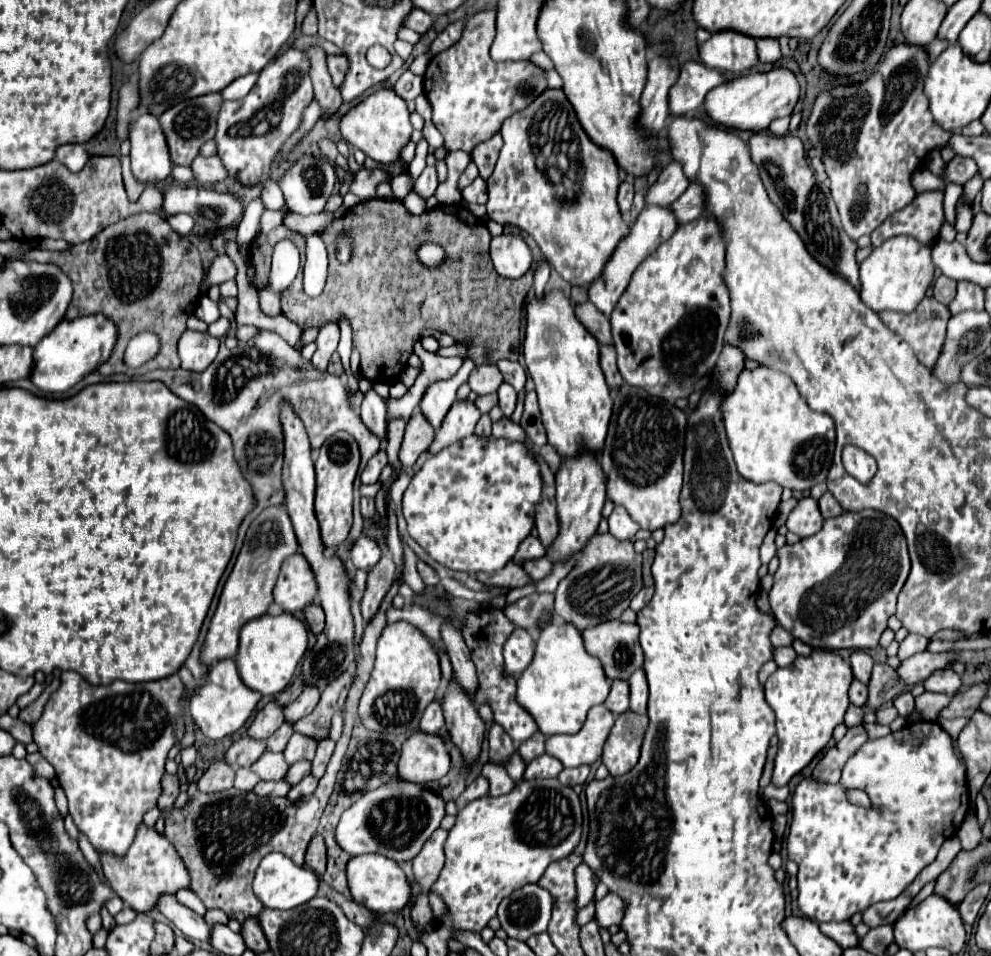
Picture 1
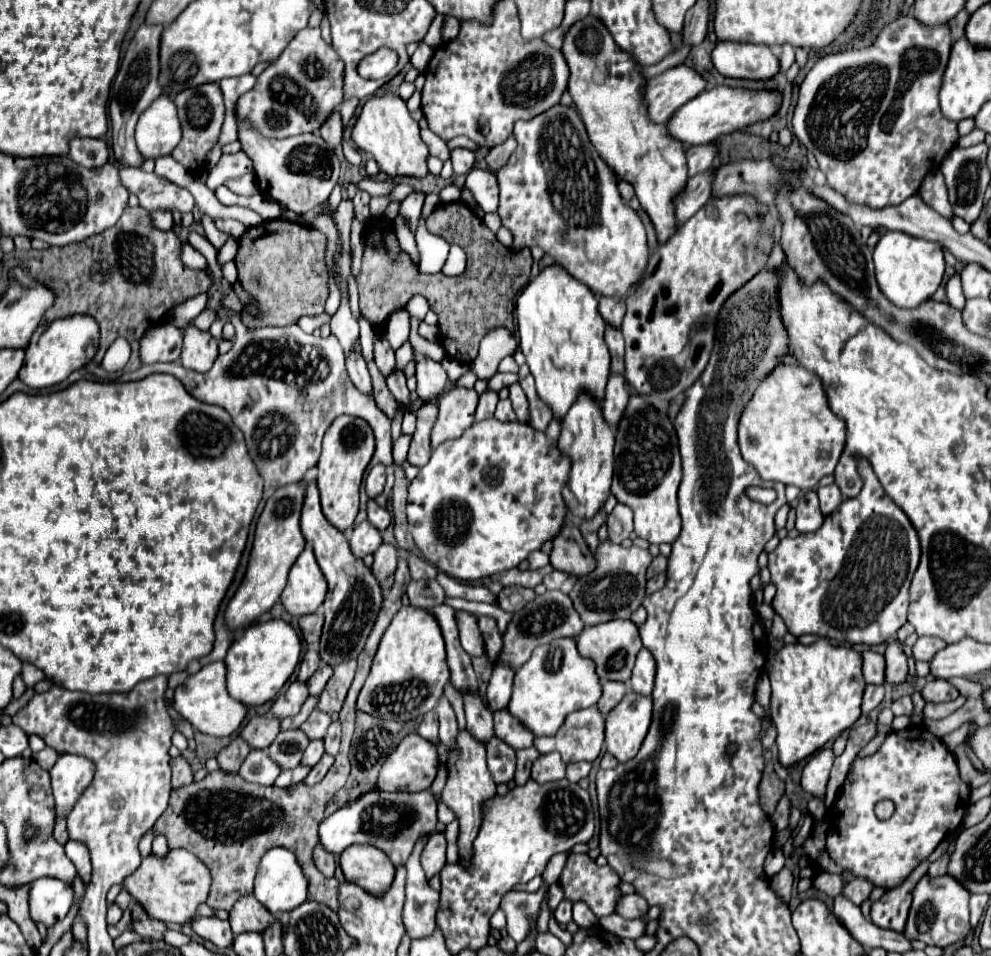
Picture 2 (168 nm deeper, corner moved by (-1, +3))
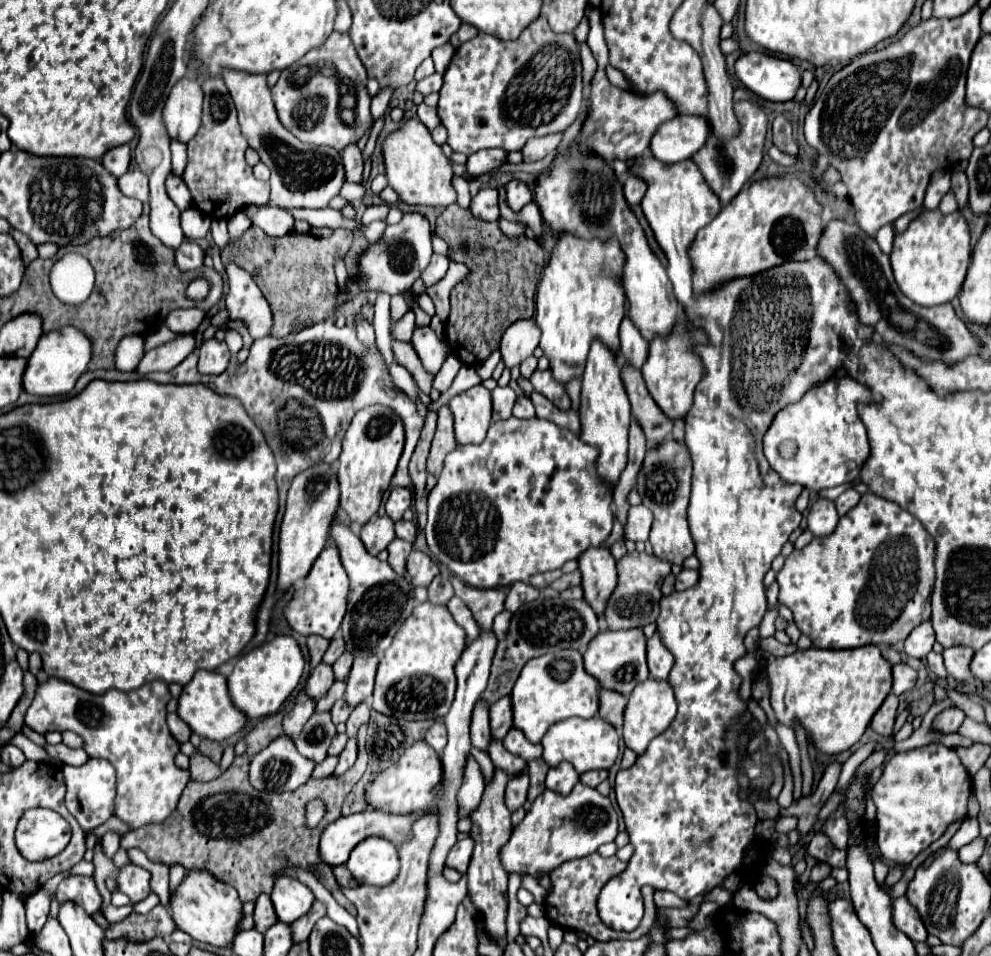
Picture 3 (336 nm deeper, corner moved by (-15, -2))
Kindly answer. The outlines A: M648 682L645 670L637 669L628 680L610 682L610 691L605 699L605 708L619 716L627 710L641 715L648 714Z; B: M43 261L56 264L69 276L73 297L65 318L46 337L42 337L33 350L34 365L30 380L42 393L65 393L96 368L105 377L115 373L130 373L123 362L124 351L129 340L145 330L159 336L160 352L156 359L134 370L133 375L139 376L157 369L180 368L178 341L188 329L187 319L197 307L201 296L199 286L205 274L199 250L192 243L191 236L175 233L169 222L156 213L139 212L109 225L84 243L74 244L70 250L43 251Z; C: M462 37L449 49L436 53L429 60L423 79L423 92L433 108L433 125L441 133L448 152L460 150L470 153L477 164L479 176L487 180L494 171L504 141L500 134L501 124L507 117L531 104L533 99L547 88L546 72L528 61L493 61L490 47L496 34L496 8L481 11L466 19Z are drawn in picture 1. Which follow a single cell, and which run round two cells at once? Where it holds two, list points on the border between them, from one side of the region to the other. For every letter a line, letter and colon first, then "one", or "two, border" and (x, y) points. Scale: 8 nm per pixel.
A: two, border (628, 680), (629, 695), (630, 709)
B: two, border (64, 319), (100, 311), (116, 326), (117, 338), (112, 353), (97, 368)
C: two, border (499, 132), (496, 131), (487, 140), (478, 143), (470, 152)

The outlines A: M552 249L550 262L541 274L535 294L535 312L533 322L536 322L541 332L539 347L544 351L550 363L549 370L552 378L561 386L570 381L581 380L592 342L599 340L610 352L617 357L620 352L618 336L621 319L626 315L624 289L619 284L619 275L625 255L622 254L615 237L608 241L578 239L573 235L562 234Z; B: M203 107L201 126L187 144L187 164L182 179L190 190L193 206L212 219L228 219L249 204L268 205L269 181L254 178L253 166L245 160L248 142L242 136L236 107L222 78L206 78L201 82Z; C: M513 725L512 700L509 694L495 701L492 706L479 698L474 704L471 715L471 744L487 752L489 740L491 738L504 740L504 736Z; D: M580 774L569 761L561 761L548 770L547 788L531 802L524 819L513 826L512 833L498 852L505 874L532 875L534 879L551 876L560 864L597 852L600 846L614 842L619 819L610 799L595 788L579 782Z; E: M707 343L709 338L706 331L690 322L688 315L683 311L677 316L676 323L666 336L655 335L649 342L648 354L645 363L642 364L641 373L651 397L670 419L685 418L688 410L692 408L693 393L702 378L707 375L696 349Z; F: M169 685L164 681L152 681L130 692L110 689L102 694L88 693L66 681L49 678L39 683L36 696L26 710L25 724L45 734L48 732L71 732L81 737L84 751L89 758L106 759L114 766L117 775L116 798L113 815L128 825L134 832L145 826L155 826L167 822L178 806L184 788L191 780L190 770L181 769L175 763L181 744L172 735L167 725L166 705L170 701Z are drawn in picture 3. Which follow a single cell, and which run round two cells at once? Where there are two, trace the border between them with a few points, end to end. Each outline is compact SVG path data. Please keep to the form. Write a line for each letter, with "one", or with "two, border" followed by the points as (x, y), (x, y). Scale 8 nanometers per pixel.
A: one
B: one
C: two, border (490, 706), (488, 719), (491, 737)
D: two, border (579, 782), (565, 794), (547, 789)
E: one
F: one

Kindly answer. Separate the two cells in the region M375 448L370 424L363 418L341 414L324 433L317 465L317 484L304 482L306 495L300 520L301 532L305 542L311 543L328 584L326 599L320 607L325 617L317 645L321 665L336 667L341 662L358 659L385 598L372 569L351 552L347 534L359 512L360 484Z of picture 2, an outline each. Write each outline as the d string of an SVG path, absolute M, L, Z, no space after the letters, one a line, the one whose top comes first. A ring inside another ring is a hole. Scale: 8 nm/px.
M341 414L324 433L317 465L317 487L322 513L340 531L348 532L354 525L354 519L359 512L360 484L375 448L374 432L370 424L360 417Z
M310 481L304 483L306 495L300 520L301 532L305 542L311 543L316 561L328 584L326 599L320 607L325 622L317 647L321 665L336 667L341 662L358 659L376 623L385 595L372 569L367 568L363 560L351 552L347 532L338 530L322 513L317 484Z

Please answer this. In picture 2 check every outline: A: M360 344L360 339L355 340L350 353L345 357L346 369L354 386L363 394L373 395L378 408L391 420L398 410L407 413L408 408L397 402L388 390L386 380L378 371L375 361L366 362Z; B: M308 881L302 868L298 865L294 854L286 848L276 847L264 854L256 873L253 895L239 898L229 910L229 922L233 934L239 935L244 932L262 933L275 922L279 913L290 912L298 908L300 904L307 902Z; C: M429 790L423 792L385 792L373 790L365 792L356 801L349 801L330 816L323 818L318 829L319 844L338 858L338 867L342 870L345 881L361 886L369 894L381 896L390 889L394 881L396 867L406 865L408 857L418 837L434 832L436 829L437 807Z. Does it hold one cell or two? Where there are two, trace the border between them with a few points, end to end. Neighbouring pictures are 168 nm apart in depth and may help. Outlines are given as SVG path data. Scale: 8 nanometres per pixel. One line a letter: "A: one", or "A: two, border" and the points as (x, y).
A: two, border (367, 363), (370, 379), (373, 394)
B: two, border (253, 894), (264, 906), (275, 916)
C: two, border (337, 857), (350, 845), (369, 843), (381, 849), (395, 867)

